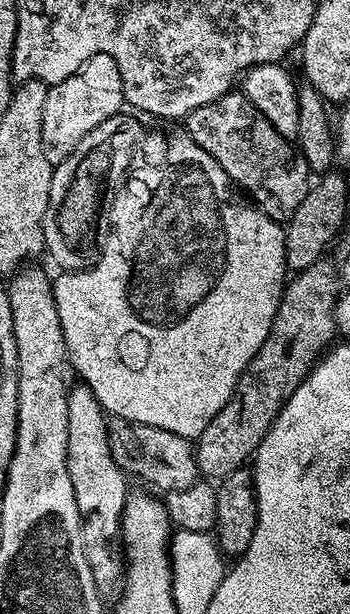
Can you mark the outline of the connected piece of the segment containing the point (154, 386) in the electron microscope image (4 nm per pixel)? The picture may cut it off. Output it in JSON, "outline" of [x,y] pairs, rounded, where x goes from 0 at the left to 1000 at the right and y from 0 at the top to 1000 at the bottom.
{"outline":[[[417,213],[363,285],[331,301],[317,321],[311,386],[300,391],[283,427],[231,443],[177,441],[171,448],[174,451],[151,456],[151,484],[169,505],[169,524],[180,531],[186,572],[203,588],[206,604],[211,599],[231,611],[223,614],[254,630],[260,642],[271,642],[303,673],[337,684],[369,684],[380,691],[417,691],[454,700],[489,700],[489,707],[560,713],[574,708],[591,687],[603,687],[603,681],[614,681],[614,674],[626,674],[626,668],[649,661],[717,583],[729,583],[729,577],[740,577],[740,564],[763,557],[774,524],[786,524],[803,477],[814,474],[820,461],[814,373],[703,324],[654,292],[637,270],[626,270],[626,264],[614,264],[614,257],[603,257],[603,251],[580,244],[580,238],[557,233],[537,215]]]}

